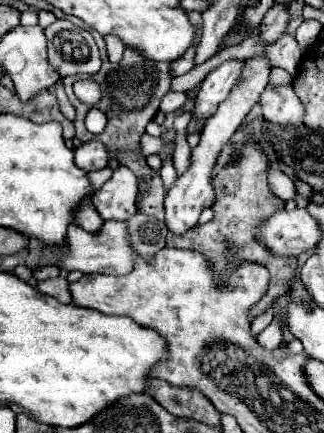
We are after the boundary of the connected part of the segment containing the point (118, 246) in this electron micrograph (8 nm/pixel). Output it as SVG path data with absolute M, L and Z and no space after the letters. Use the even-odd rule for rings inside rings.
M106 221L100 233L92 235L84 231L78 225L72 225L68 229L68 253L62 257L62 267L68 271L82 271L82 273L104 273L104 275L128 275L134 269L134 249L130 245L130 235L128 235L128 225L124 221Z

